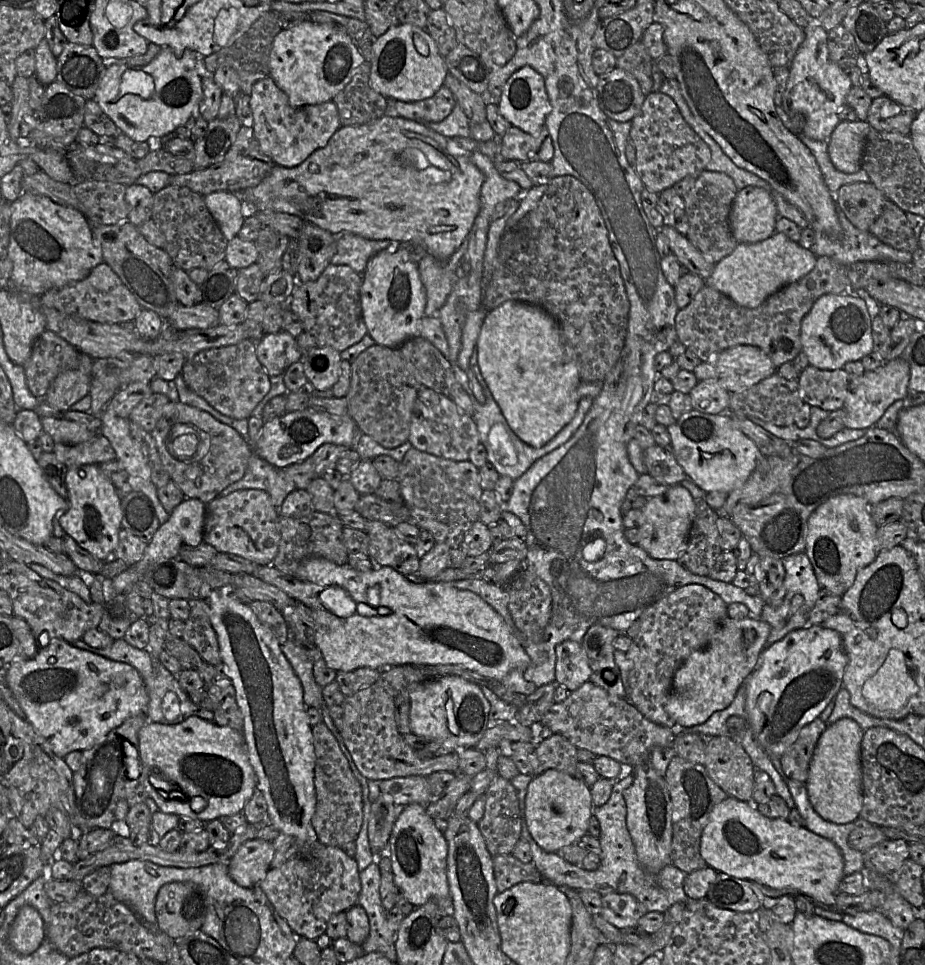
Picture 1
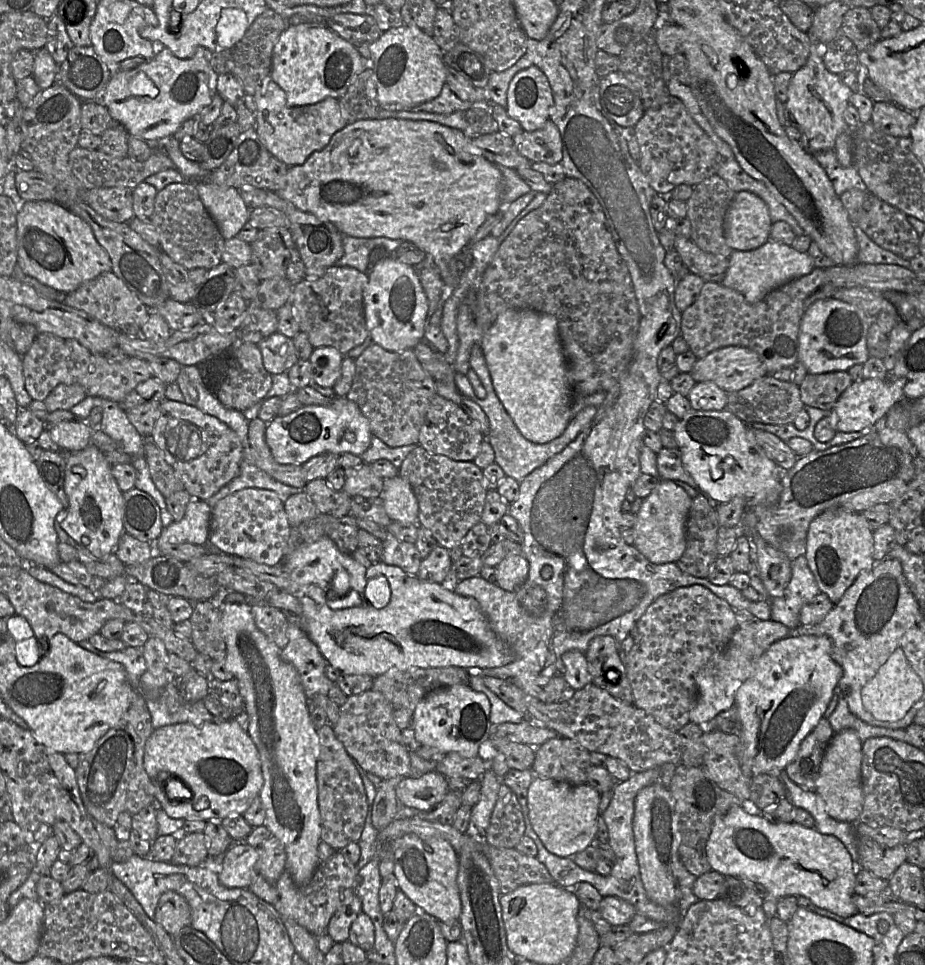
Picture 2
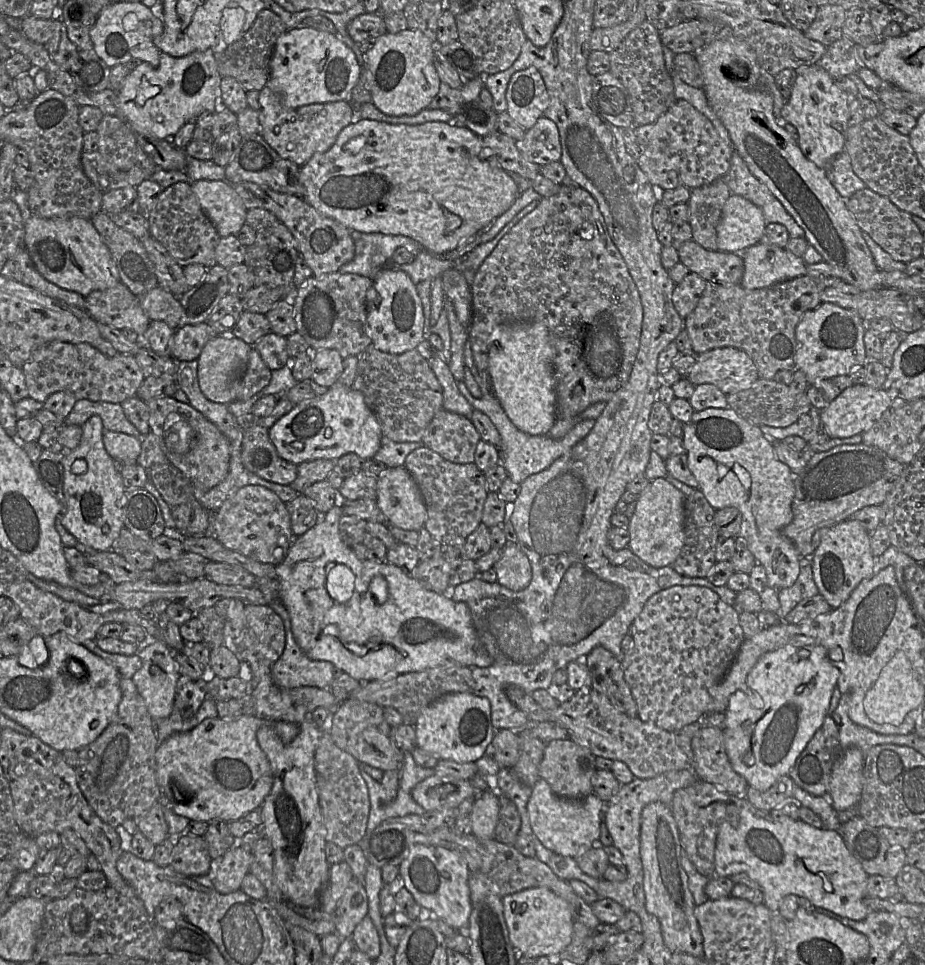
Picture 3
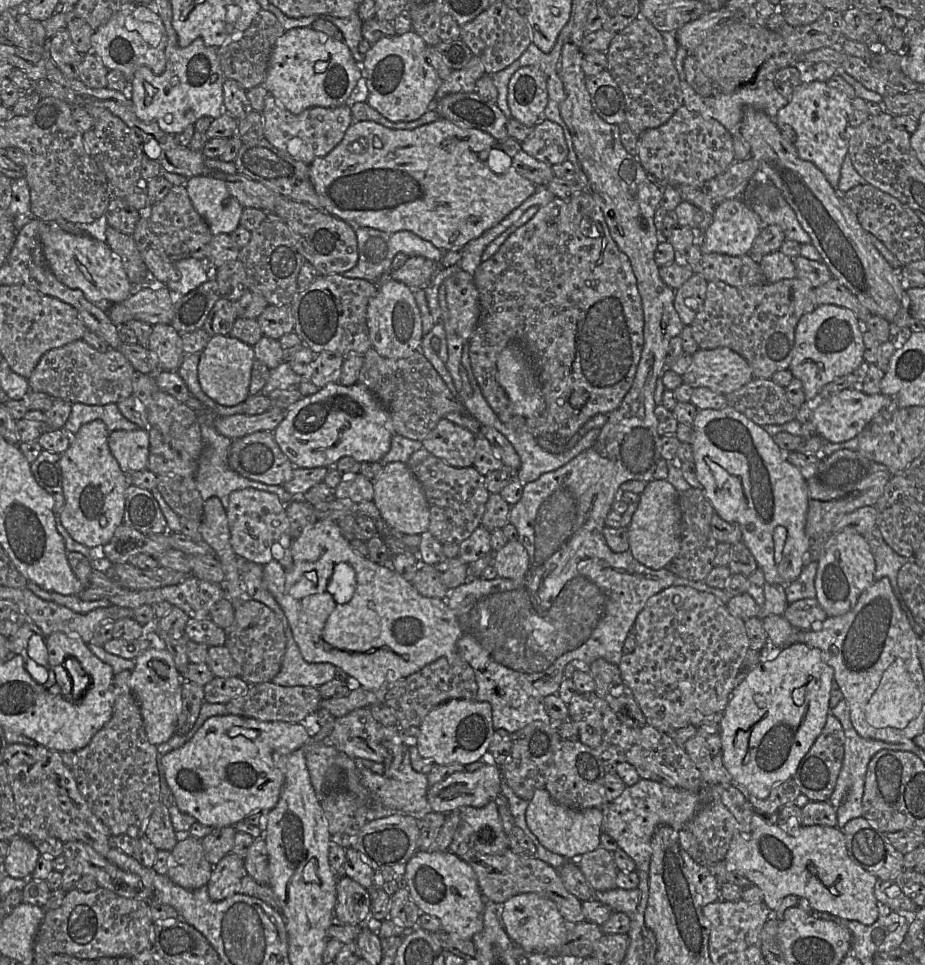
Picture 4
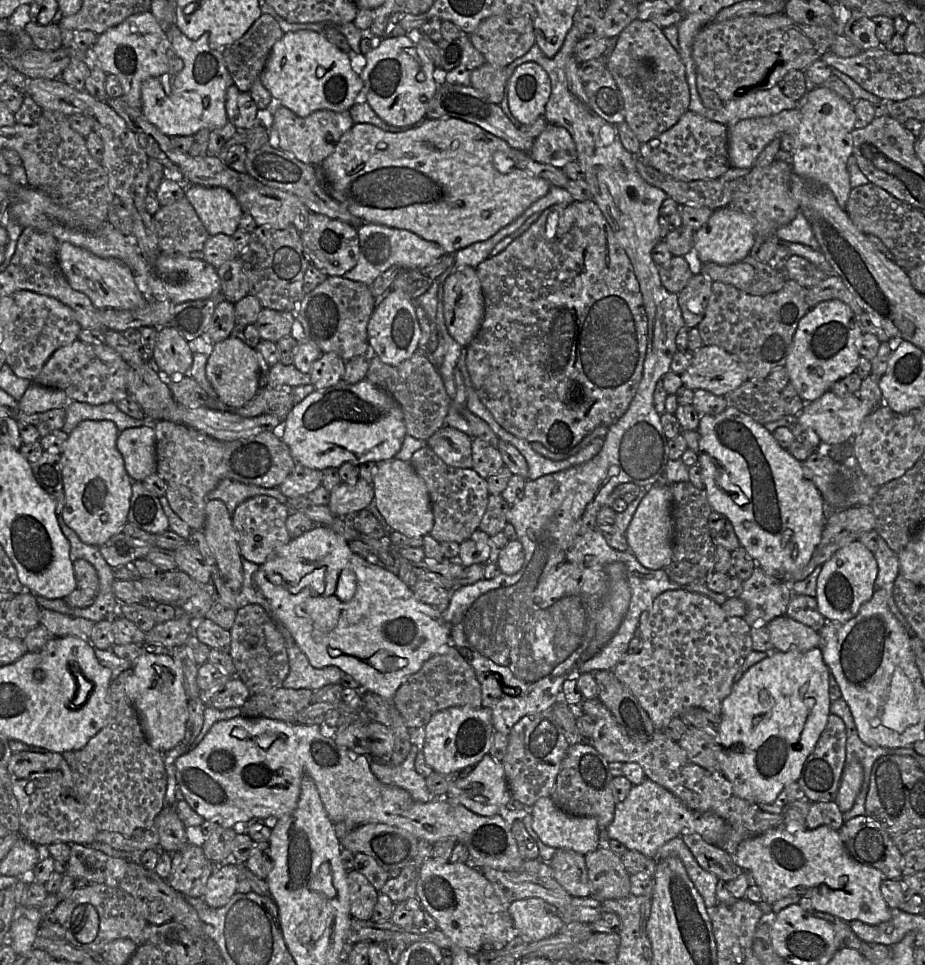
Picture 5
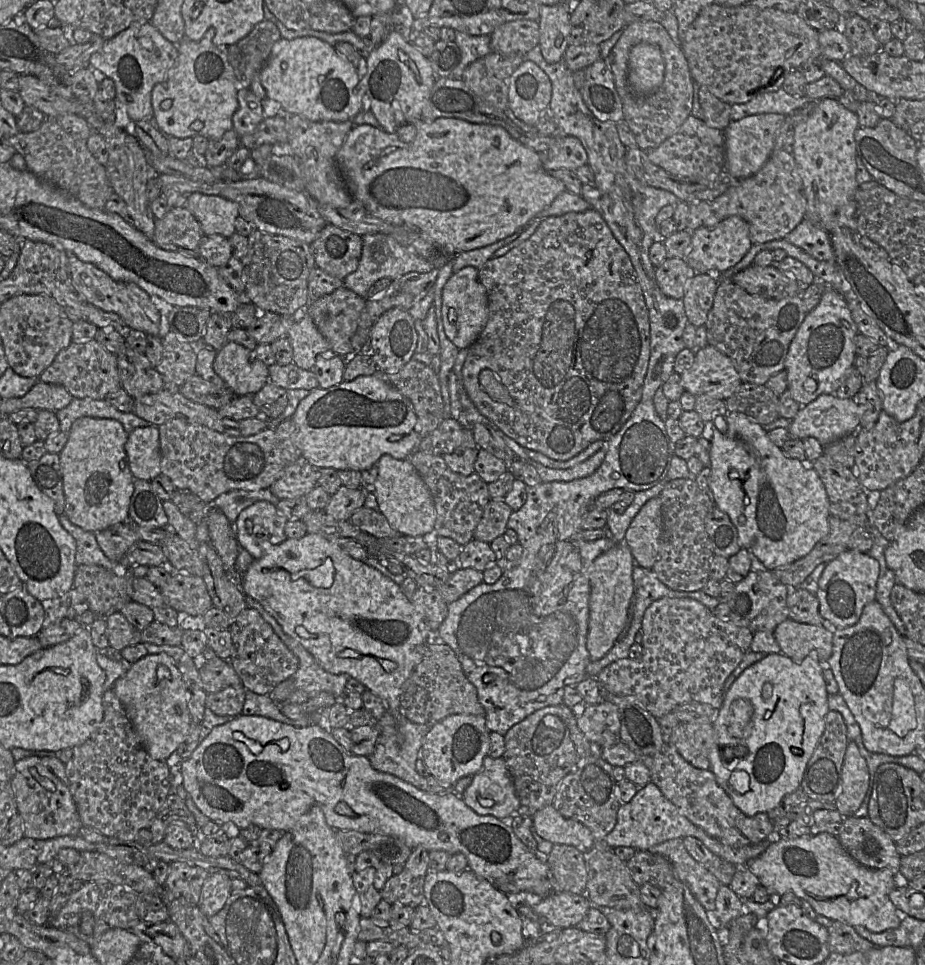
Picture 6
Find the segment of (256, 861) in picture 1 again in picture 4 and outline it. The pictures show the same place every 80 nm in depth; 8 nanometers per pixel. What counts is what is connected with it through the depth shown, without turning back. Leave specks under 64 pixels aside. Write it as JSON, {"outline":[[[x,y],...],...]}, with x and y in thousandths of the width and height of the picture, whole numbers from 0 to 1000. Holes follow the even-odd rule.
{"outline":[[[248,884],[229,902],[225,914],[225,926],[228,933],[239,934],[258,925],[262,910],[266,907],[264,891]]]}

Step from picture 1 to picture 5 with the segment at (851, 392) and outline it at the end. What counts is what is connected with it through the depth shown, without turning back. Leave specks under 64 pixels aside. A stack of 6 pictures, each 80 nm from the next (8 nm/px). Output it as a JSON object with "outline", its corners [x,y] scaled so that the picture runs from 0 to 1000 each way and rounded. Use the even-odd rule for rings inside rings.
{"outline":[[[895,405],[878,418],[871,418],[862,431],[868,446],[878,445],[888,455],[888,462],[911,462],[919,459],[931,444],[934,434],[942,429],[945,421],[931,415],[925,408],[905,410]]]}

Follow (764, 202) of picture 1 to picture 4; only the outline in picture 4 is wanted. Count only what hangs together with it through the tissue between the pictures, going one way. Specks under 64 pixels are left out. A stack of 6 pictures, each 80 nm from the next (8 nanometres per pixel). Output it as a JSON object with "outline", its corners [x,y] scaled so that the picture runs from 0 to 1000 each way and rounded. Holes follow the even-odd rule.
{"outline":[[[803,206],[778,210],[754,253],[761,262],[787,265],[810,264],[824,237],[818,221]]]}

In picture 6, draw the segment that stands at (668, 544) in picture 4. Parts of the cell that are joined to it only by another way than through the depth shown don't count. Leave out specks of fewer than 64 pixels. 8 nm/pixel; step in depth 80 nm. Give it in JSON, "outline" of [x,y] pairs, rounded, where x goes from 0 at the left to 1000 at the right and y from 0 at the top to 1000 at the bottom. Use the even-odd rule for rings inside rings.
{"outline":[[[714,515],[702,517],[683,539],[676,553],[686,584],[705,590],[712,578],[716,554],[716,523]]]}

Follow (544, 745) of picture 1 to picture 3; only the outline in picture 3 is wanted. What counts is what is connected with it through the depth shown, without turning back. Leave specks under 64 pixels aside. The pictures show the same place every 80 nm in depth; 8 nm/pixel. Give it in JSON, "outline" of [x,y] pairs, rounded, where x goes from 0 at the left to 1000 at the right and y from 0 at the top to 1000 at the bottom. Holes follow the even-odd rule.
{"outline":[[[617,766],[597,767],[590,771],[583,801],[602,825],[626,829],[641,822],[640,805],[645,798],[643,789],[644,783],[637,776]]]}

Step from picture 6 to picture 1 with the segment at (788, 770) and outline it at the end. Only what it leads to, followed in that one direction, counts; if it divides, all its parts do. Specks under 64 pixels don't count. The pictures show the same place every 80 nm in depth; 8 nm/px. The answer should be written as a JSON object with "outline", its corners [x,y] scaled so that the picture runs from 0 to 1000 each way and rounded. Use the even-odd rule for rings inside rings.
{"outline":[[[874,648],[852,656],[844,663],[828,669],[821,689],[805,705],[808,747],[819,771],[834,784],[842,784],[862,767],[866,755],[884,744],[911,712],[917,687],[907,655],[889,648]]]}

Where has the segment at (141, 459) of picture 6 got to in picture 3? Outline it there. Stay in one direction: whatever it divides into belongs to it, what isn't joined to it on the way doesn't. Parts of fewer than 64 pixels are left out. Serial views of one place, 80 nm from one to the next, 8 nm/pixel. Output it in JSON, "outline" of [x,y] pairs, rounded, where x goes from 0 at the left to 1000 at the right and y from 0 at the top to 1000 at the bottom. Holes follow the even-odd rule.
{"outline":[[[112,445],[111,460],[128,482],[148,480],[152,468],[152,454]]]}

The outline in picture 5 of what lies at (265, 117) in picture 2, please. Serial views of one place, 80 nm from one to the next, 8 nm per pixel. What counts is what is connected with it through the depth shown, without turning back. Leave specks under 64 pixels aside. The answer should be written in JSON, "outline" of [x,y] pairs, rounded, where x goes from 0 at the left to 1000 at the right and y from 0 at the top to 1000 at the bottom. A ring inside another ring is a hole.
{"outline":[[[302,110],[295,117],[294,132],[302,142],[302,154],[312,158],[323,167],[345,172],[360,159],[369,142],[383,130],[377,115],[361,116],[344,114],[331,121],[323,121],[307,110]]]}

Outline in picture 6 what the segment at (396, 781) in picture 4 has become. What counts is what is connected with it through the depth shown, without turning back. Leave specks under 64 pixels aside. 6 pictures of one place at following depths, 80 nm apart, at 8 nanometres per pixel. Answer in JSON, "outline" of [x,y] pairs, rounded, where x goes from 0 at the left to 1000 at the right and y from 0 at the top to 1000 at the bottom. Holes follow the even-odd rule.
{"outline":[[[417,738],[406,750],[410,762],[405,777],[401,782],[397,783],[402,795],[410,800],[426,803],[462,821],[461,807],[451,801],[450,789],[454,783],[458,765],[466,752],[446,749],[435,739],[430,741],[430,746],[427,747],[425,742]]]}

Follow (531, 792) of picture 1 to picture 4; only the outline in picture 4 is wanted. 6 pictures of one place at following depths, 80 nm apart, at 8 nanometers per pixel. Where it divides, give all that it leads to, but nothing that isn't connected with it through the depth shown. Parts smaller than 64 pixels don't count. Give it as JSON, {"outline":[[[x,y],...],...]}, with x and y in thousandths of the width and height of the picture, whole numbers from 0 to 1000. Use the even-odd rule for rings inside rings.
{"outline":[[[590,817],[577,822],[569,840],[570,855],[585,876],[613,891],[624,891],[628,886],[650,877],[651,848],[652,840],[648,837],[618,839],[601,832]]]}

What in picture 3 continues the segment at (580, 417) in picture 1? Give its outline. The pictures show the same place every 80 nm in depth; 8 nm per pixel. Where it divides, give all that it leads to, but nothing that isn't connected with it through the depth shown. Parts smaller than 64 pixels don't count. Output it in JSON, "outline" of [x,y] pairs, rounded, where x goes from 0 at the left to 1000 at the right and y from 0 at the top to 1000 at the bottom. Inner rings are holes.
{"outline":[[[507,352],[504,354],[502,362],[502,375],[503,379],[509,384],[512,394],[519,401],[521,410],[519,412],[514,412],[506,404],[502,394],[494,396],[494,400],[511,424],[525,429],[537,444],[542,453],[539,481],[543,481],[546,484],[549,489],[549,494],[556,499],[563,502],[572,493],[591,486],[601,476],[610,472],[621,461],[632,454],[642,442],[643,435],[635,434],[627,436],[606,455],[598,455],[592,451],[577,452],[566,449],[549,433],[538,412],[534,409],[530,397],[530,388],[528,395],[526,393],[522,393],[518,387],[511,372],[510,360]]]}

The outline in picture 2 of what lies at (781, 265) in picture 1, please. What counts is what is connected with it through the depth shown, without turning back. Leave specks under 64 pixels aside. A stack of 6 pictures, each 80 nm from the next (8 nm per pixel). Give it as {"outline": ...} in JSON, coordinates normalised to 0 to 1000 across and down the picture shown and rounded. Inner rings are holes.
{"outline":[[[830,249],[823,256],[810,260],[792,260],[781,295],[802,305],[809,314],[826,310],[835,301],[862,288],[874,285],[881,278],[879,268],[870,261],[863,261],[838,249]]]}

